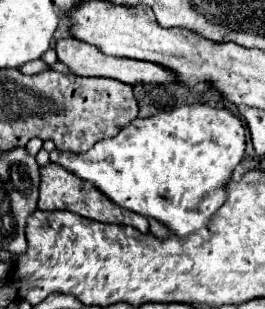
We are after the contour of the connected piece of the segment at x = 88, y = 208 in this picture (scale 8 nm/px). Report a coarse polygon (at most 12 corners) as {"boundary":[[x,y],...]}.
{"boundary":[[56,164],[42,174],[40,210],[68,210],[144,234],[148,218],[112,204]]}

